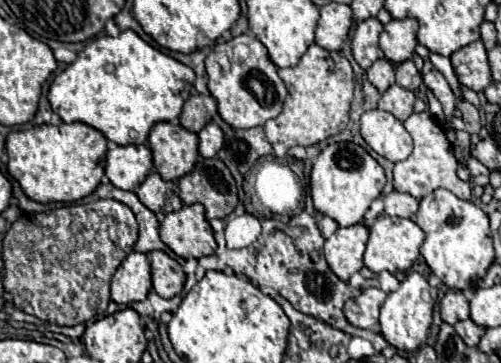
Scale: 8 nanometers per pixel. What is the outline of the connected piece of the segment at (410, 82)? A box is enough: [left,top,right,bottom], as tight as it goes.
[396,60,422,90]

